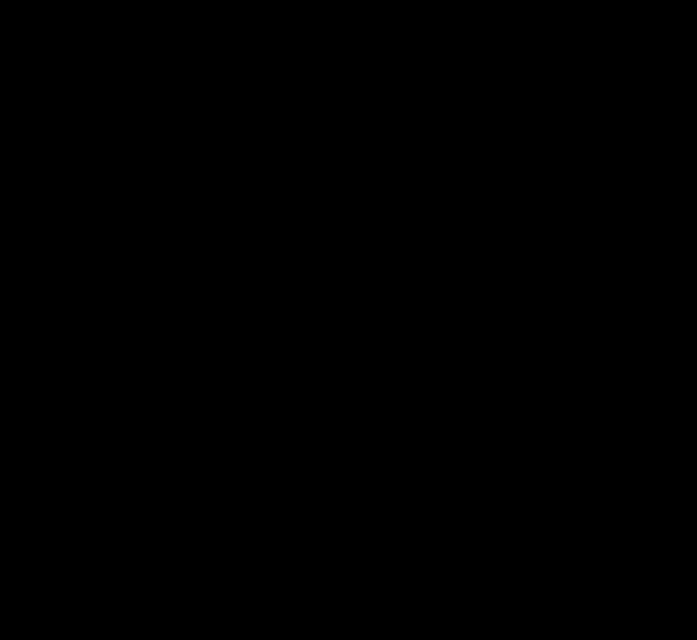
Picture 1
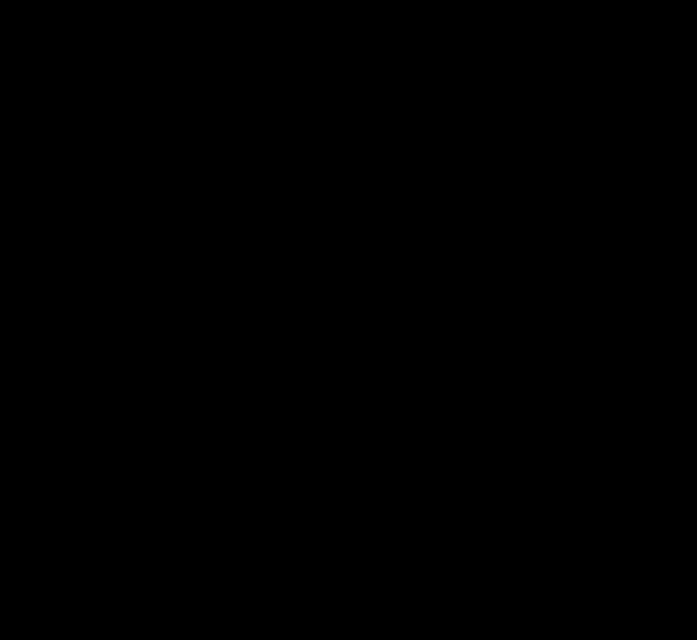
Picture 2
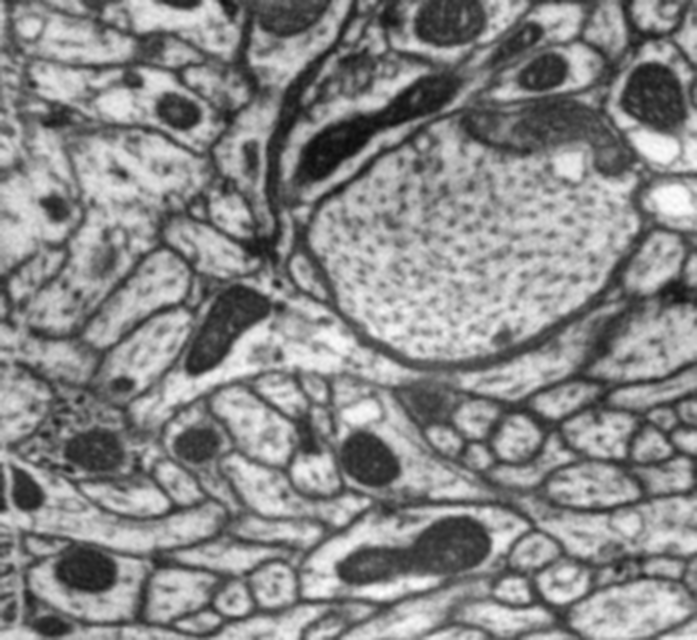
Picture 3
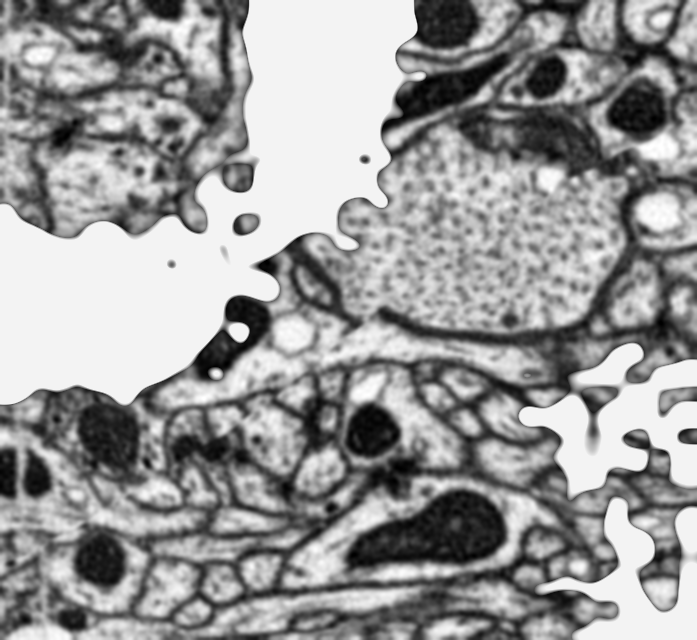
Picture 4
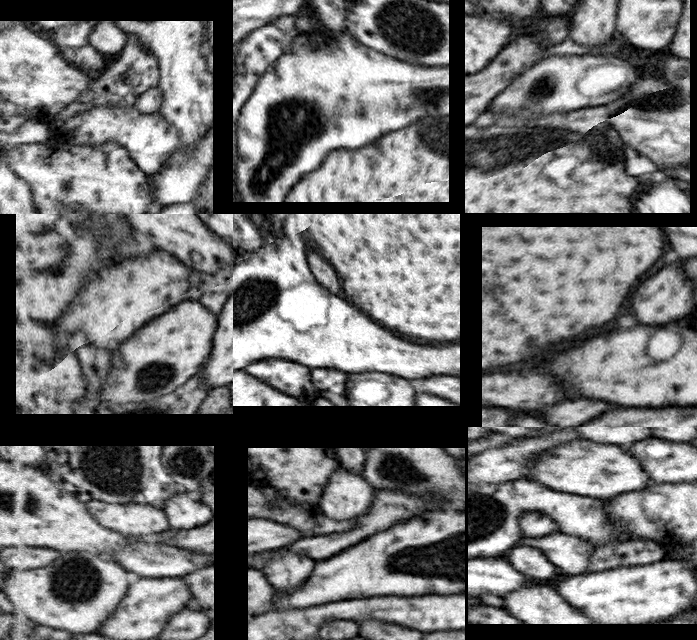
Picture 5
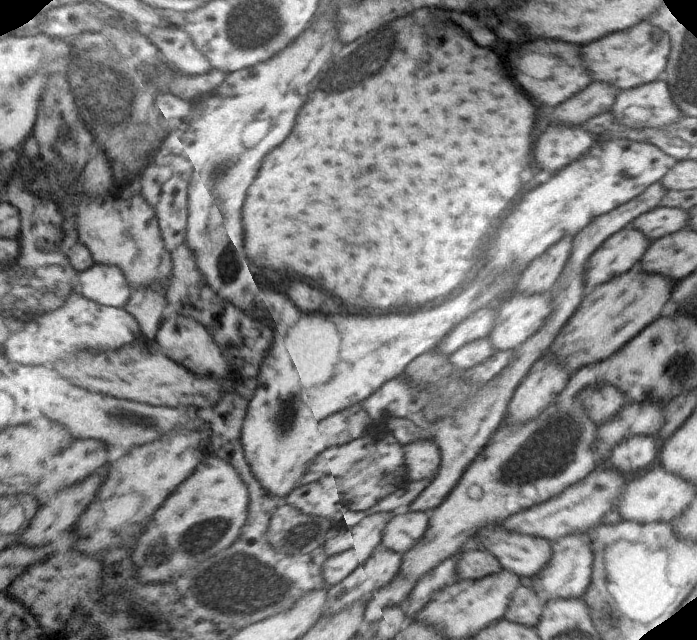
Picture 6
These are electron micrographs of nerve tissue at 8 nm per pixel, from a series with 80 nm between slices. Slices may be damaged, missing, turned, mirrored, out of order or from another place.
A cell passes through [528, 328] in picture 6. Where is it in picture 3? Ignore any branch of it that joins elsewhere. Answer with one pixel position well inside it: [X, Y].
[517, 437]

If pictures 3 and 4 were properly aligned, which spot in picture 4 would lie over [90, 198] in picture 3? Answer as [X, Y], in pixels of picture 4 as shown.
[63, 208]

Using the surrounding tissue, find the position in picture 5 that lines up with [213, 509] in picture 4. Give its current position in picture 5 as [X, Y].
[205, 522]

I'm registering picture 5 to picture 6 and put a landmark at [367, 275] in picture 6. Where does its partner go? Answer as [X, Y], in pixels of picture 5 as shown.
[377, 290]

